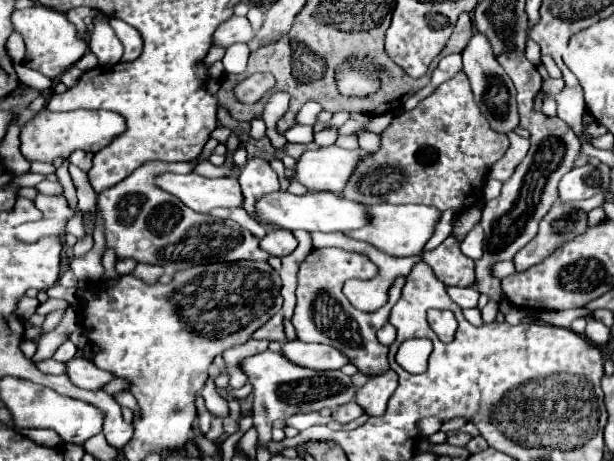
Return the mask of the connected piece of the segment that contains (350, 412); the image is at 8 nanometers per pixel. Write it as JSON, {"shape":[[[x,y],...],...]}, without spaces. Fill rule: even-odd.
{"shape":[[[349,402],[341,405],[341,408],[339,408],[331,418],[333,418],[333,420],[337,420],[337,422],[341,422],[341,424],[347,424],[363,414],[364,410],[361,410],[355,402]]]}

